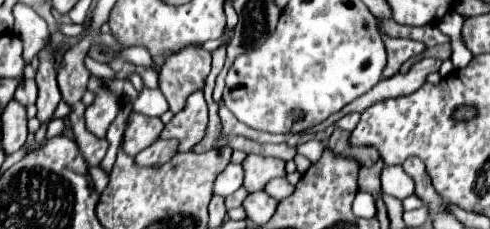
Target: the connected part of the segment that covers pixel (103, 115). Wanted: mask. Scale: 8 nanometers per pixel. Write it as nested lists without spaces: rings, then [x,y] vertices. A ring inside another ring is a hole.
[[[97,76],[89,78],[87,90],[91,90],[95,94],[93,104],[85,108],[87,130],[99,138],[105,138],[105,132],[107,132],[109,124],[115,120],[123,98],[117,96],[115,92],[111,92],[103,82],[99,82]]]

